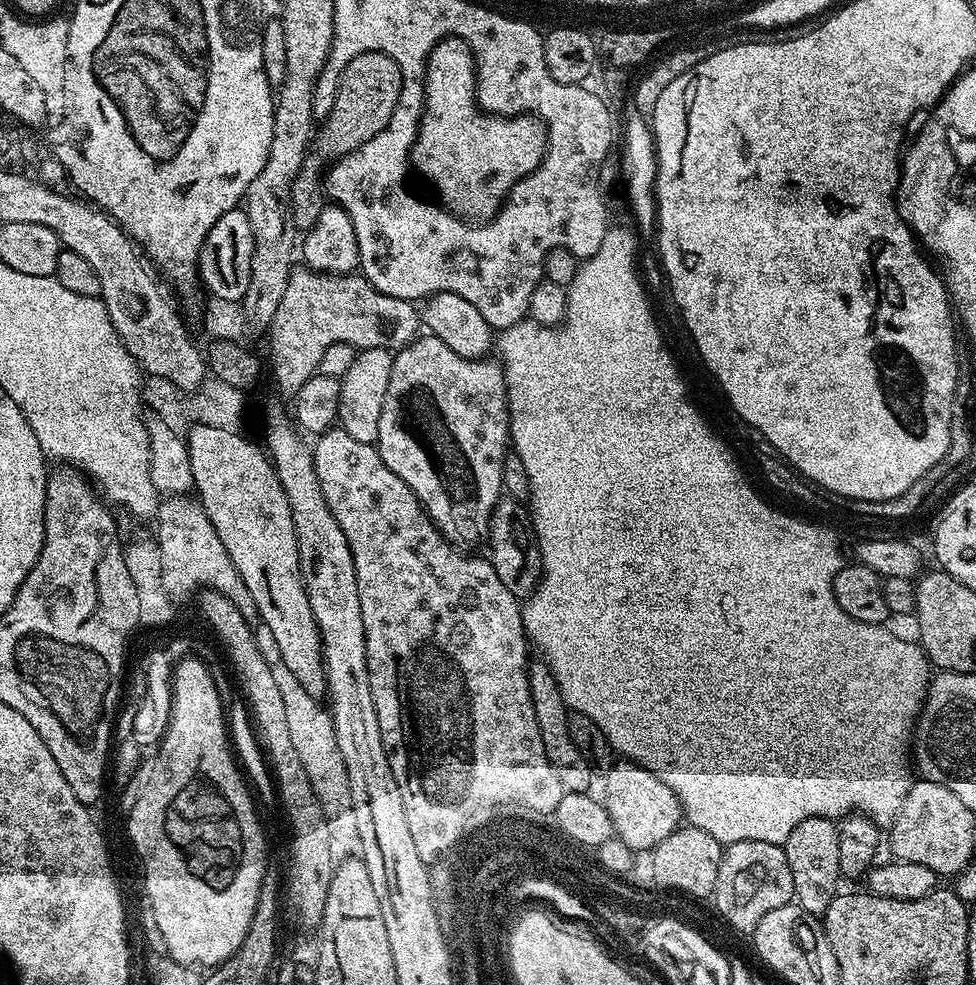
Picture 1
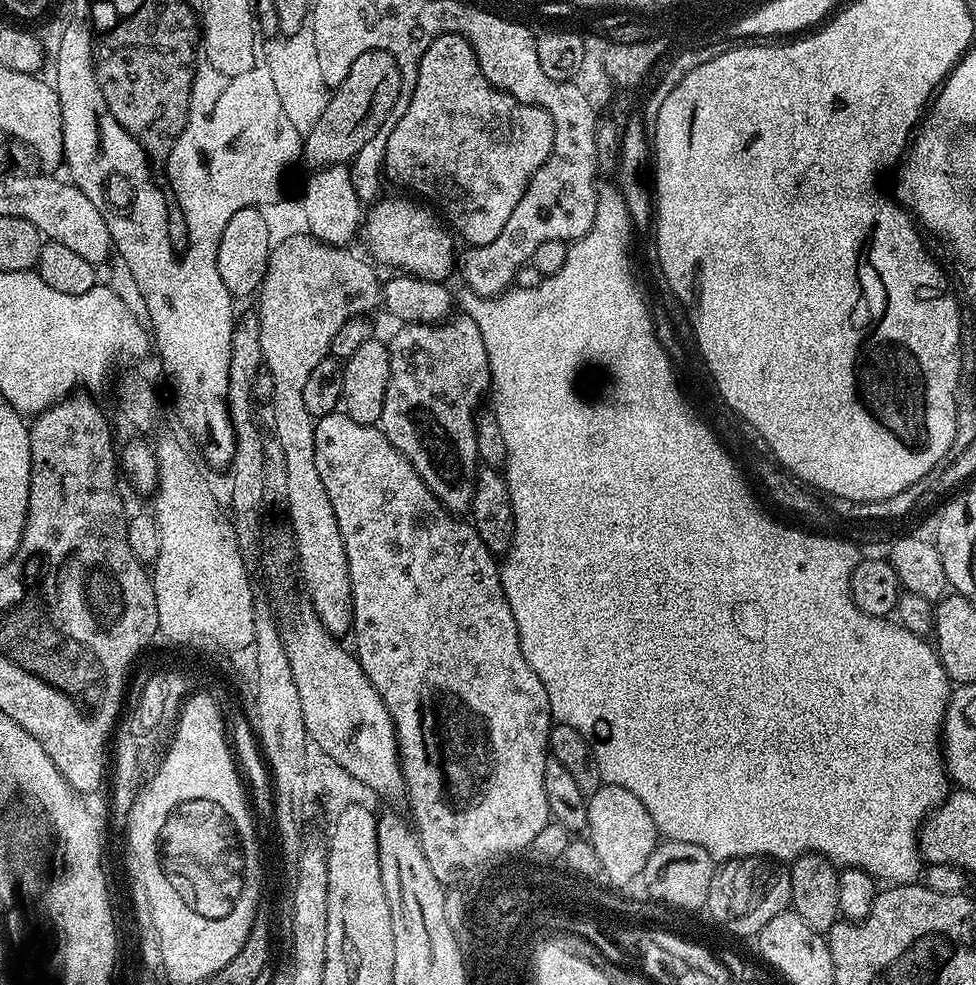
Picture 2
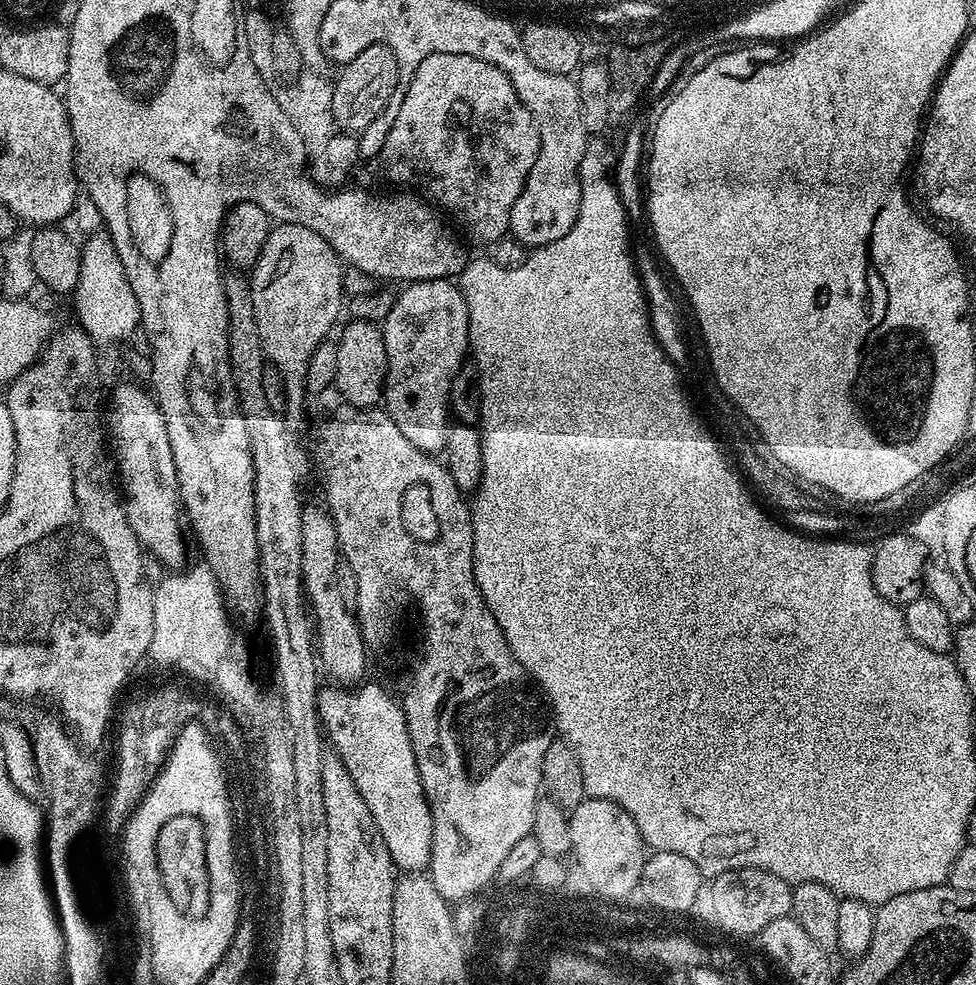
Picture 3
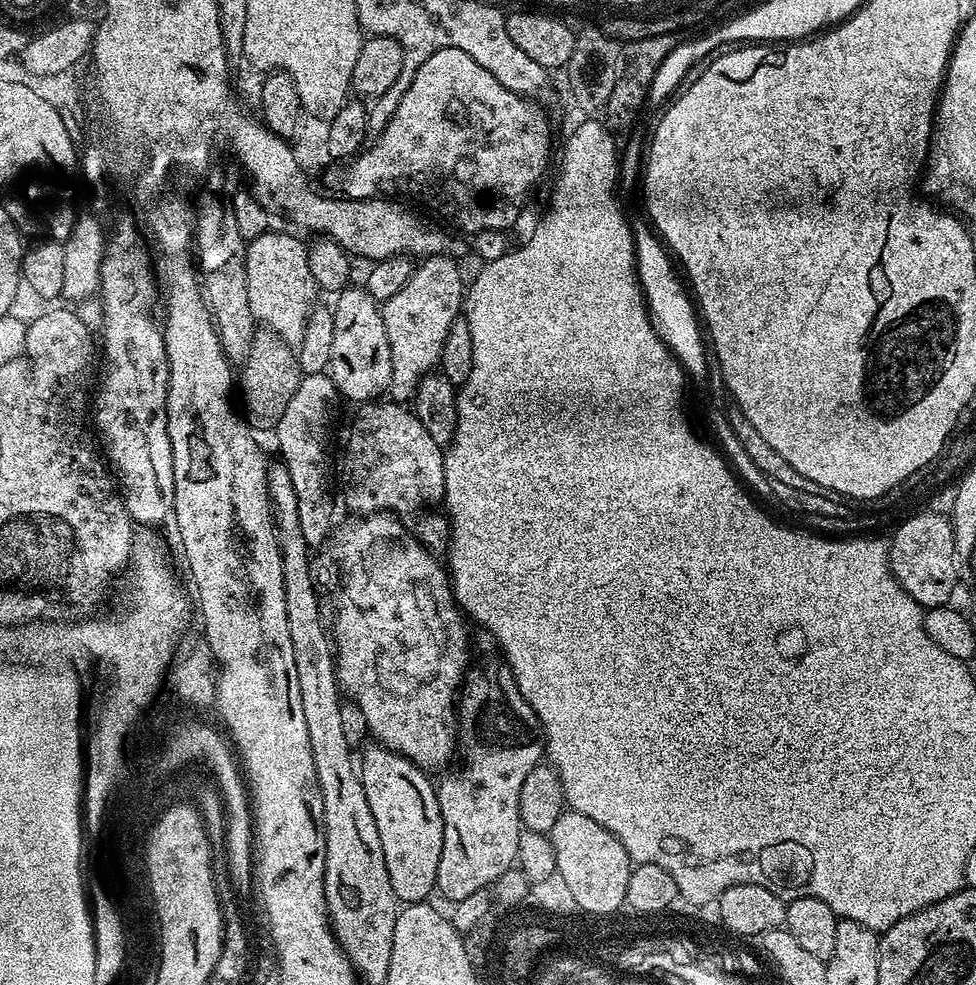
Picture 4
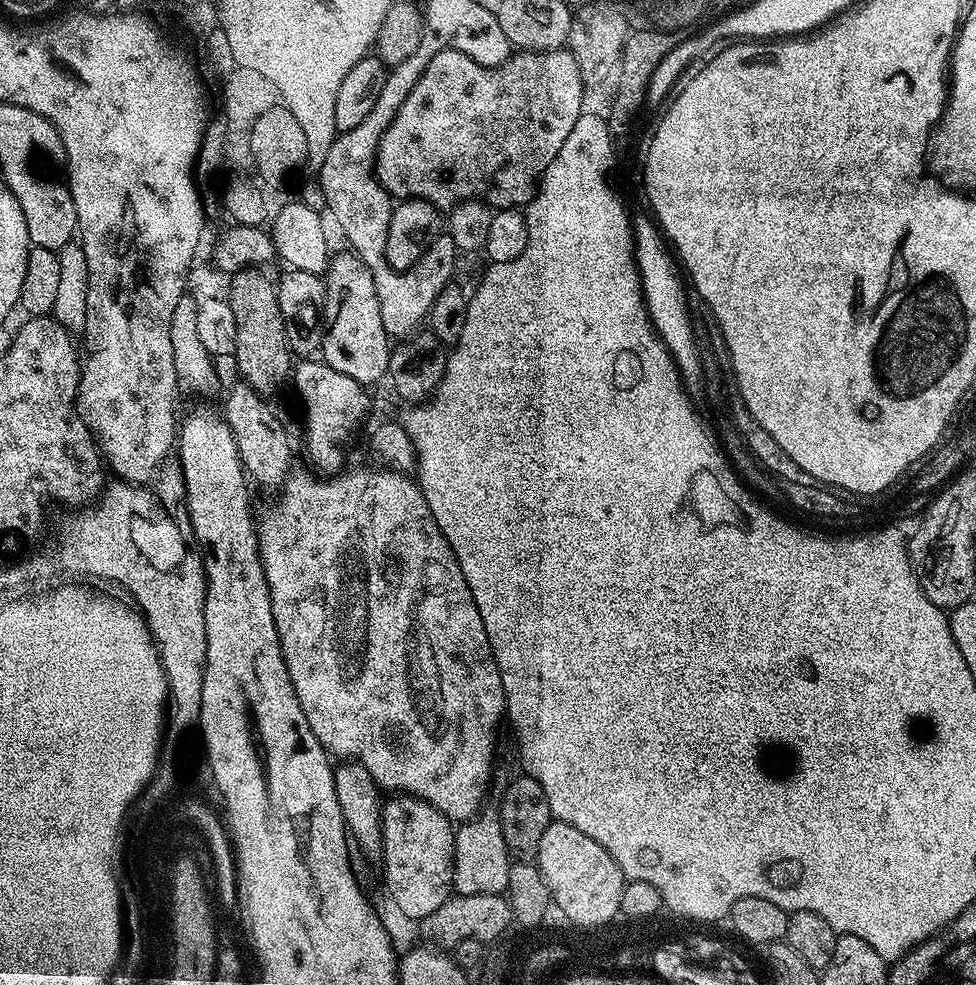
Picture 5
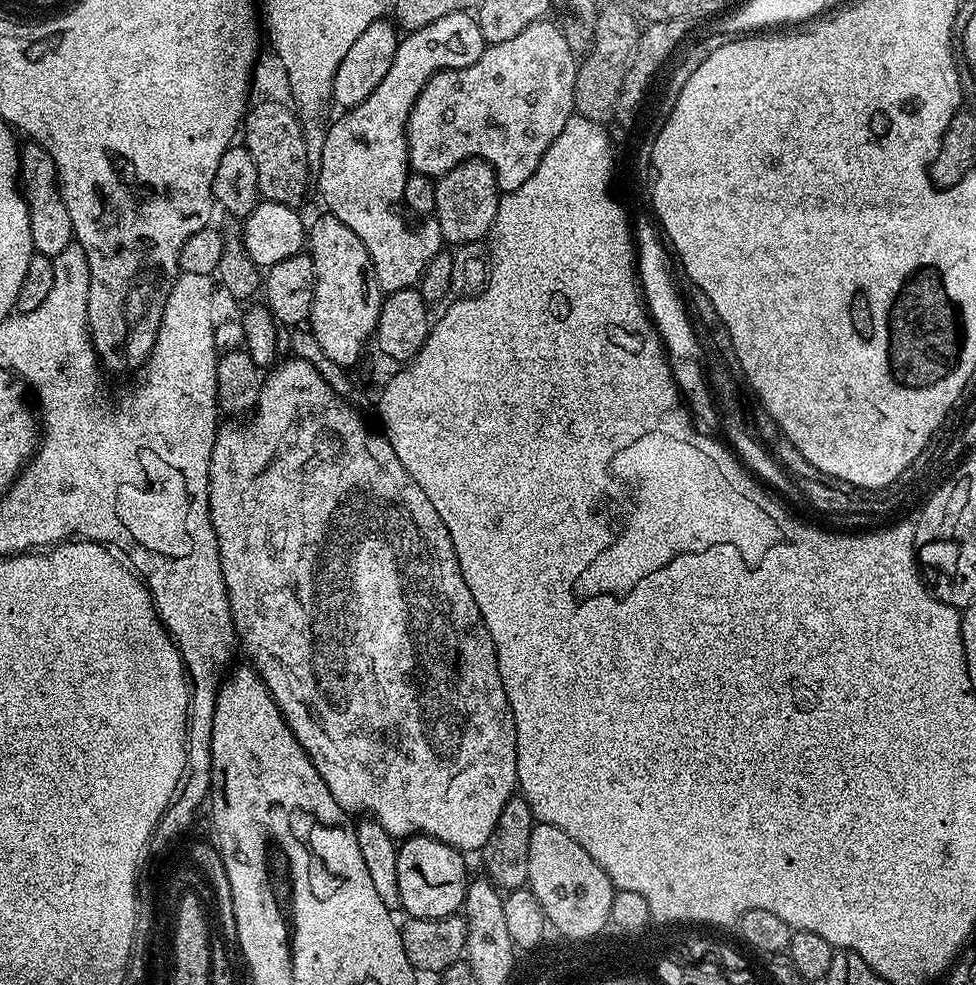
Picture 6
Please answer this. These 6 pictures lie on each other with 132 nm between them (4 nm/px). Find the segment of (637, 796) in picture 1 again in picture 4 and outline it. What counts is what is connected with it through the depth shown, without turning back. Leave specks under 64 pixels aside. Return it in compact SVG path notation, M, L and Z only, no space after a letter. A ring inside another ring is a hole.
M565 810L558 822L554 822L550 839L554 846L556 870L562 874L563 880L572 884L576 900L580 900L584 908L596 912L609 912L612 908L620 912L627 901L626 888L634 867L622 842L618 842L610 830L598 826L594 818L586 818L586 814L571 810Z

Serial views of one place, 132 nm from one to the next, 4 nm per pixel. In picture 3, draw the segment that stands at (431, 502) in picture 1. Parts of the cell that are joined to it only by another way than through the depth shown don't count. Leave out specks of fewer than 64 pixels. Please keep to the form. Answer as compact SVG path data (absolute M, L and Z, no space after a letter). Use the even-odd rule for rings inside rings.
M417 280L409 283L398 292L390 314L382 322L386 358L390 371L384 376L382 408L388 413L394 426L402 430L402 438L414 442L418 450L429 454L443 453L448 425L450 423L450 405L448 395L450 386L458 370L469 359L468 311L466 298L460 292L459 283L447 280Z

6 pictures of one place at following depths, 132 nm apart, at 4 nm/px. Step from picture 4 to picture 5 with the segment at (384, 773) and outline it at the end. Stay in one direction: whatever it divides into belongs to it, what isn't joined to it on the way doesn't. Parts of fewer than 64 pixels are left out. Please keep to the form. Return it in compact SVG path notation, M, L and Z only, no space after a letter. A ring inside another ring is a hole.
M393 795L383 801L384 880L396 908L404 916L422 922L453 895L452 871L456 833L453 821L430 802L416 796Z

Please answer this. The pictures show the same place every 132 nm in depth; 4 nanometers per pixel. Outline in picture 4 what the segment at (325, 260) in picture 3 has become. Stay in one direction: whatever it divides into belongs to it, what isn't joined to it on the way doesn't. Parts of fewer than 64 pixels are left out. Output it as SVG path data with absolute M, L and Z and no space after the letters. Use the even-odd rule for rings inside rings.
M269 230L258 238L247 241L246 247L248 250L246 254L246 290L250 294L250 310L254 314L257 325L274 331L286 343L298 346L302 342L302 334L306 330L308 315L312 313L312 309L317 303L318 285L314 274L310 274L309 245L303 244L298 237L291 236L288 232Z

